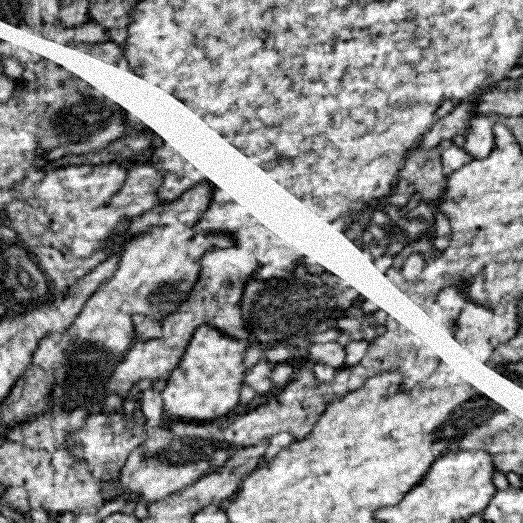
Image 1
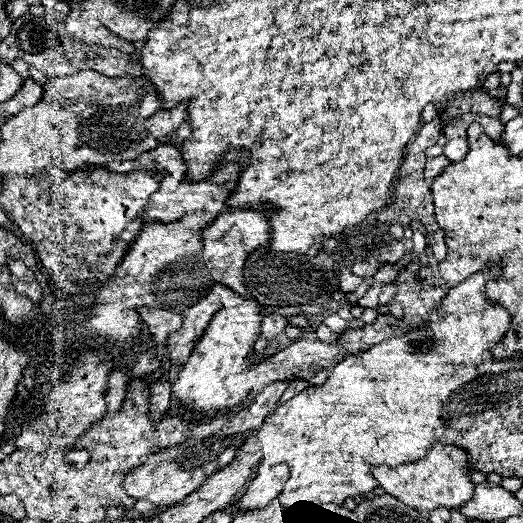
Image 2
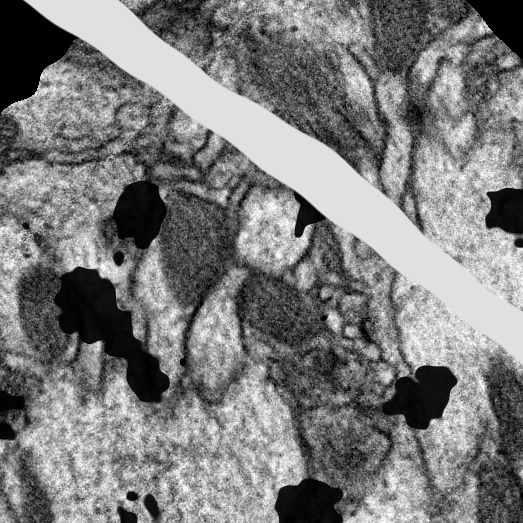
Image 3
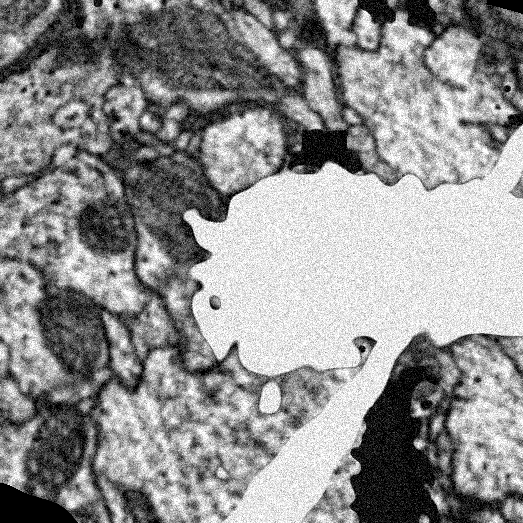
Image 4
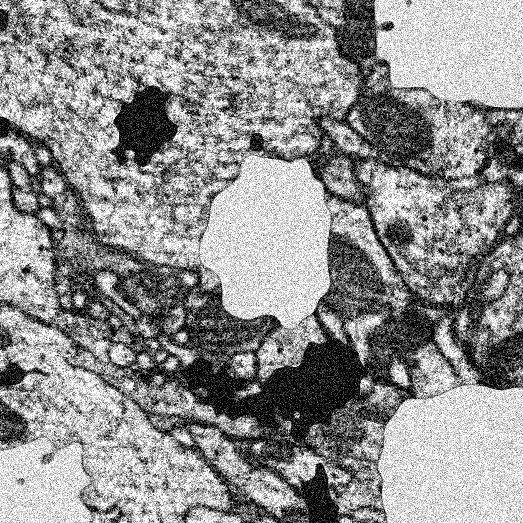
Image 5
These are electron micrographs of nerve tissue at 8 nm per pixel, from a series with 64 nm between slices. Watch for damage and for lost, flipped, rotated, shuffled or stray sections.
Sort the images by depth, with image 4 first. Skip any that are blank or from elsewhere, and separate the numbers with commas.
4, 3, 5, 2, 1

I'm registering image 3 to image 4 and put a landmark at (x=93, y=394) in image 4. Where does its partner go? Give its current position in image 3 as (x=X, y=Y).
(x=47, y=381)

